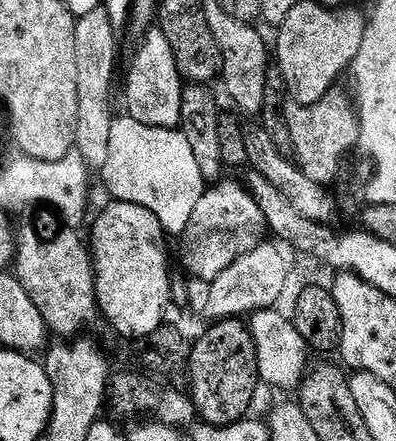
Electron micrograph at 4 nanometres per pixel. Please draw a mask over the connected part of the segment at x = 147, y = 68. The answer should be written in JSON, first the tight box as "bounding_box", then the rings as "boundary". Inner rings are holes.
{"bounding_box":[126,27,184,129],"boundary":[[[161,27],[152,28],[145,34],[143,45],[135,54],[126,78],[126,112],[129,117],[148,124],[149,127],[175,129],[181,121],[181,93],[184,82],[179,71],[172,67],[175,56],[168,38],[164,36]],[[162,64],[167,64],[168,68],[162,68]]]}

